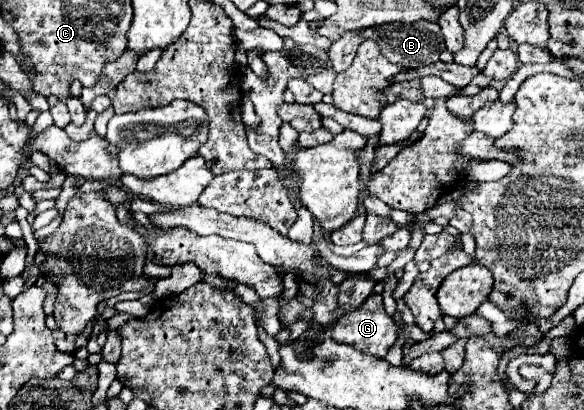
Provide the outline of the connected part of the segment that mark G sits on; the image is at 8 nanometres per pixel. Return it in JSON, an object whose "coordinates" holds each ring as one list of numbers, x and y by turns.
{"coordinates":[[370,294,360,308,340,316,330,328,330,336,338,344,348,344,370,356,384,358,396,342,396,330,394,320,384,312,382,296]]}

